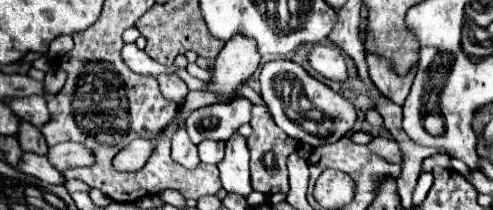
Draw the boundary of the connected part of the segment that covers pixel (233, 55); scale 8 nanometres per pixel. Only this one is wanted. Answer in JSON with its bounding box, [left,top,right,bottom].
[205,36,261,96]

